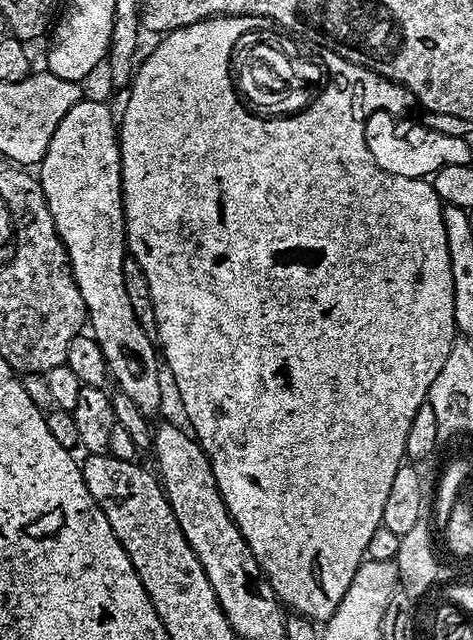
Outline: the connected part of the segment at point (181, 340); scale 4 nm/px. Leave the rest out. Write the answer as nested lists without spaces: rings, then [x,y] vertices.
[[[223,16],[223,17],[220,17],[220,18],[205,18],[205,19],[204,19],[204,20],[200,20],[200,21],[199,21],[199,22],[197,22],[197,23],[196,23],[196,24],[188,24],[188,25],[187,25],[187,26],[185,26],[185,27],[184,27],[184,28],[180,28],[180,29],[179,29],[179,30],[171,30],[171,31],[170,31],[170,33],[169,33],[169,34],[167,34],[167,35],[165,35],[165,37],[163,37],[163,38],[162,38],[162,39],[161,39],[161,41],[159,41],[159,42],[162,42],[162,43],[160,43],[160,44],[159,44],[159,46],[158,46],[158,47],[156,47],[156,48],[155,48],[155,50],[154,50],[154,51],[152,51],[152,52],[151,52],[151,54],[150,54],[150,55],[148,55],[148,56],[147,56],[147,58],[146,58],[146,59],[144,59],[144,60],[143,60],[143,58],[142,58],[142,59],[141,59],[141,62],[140,62],[140,65],[139,65],[139,66],[138,66],[138,67],[137,67],[137,70],[136,70],[136,73],[135,73],[135,74],[134,74],[134,75],[133,75],[133,79],[132,79],[132,85],[131,85],[131,86],[130,86],[130,87],[129,87],[129,90],[128,90],[128,93],[129,93],[129,92],[130,92],[130,99],[128,99],[128,100],[127,100],[127,102],[126,102],[126,111],[124,111],[124,112],[123,112],[123,114],[120,114],[120,145],[121,145],[121,148],[122,148],[122,211],[123,211],[123,212],[125,212],[125,214],[126,214],[126,249],[127,249],[127,251],[128,251],[128,254],[129,254],[129,257],[132,257],[132,258],[134,258],[134,259],[135,259],[135,260],[137,260],[137,262],[138,262],[138,263],[139,263],[139,264],[140,264],[140,268],[144,268],[144,276],[148,276],[148,284],[149,284],[149,285],[150,285],[150,299],[151,299],[151,300],[152,300],[152,304],[153,304],[153,305],[154,305],[154,311],[155,311],[155,312],[156,312],[156,324],[157,324],[157,325],[158,325],[158,336],[157,336],[157,339],[156,339],[156,342],[157,342],[157,345],[158,345],[158,346],[159,346],[159,347],[160,347],[160,354],[161,354],[161,357],[162,357],[162,358],[163,358],[163,359],[164,359],[164,366],[165,366],[165,369],[166,369],[166,366],[167,366],[167,368],[168,368],[168,369],[170,369],[170,374],[171,374],[171,376],[172,376],[172,377],[174,377],[174,386],[175,386],[175,388],[176,388],[176,389],[178,389],[178,398],[179,398],[179,400],[180,400],[180,401],[182,401],[182,410],[183,410],[183,412],[184,412],[184,413],[186,413],[186,418],[187,418],[187,420],[188,420],[188,421],[190,421],[190,426],[191,426],[191,427],[190,427],[190,426],[189,426],[189,429],[190,429],[190,430],[191,430],[191,431],[192,431],[192,434],[193,434],[193,437],[194,437],[194,438],[195,438],[195,439],[196,439],[196,440],[197,440],[197,441],[198,441],[198,443],[199,443],[199,444],[201,444],[201,445],[202,445],[202,450],[203,450],[203,451],[204,451],[204,453],[206,453],[206,454],[207,454],[207,455],[208,455],[208,457],[209,457],[209,458],[210,458],[210,467],[211,467],[211,468],[212,468],[212,472],[213,472],[213,473],[214,473],[214,484],[215,484],[215,486],[217,486],[217,487],[218,487],[218,494],[219,494],[219,495],[220,495],[220,496],[221,496],[221,497],[222,497],[222,499],[223,499],[223,500],[224,500],[224,504],[225,504],[225,505],[226,505],[226,510],[227,510],[227,512],[229,512],[229,514],[230,514],[230,518],[231,518],[231,520],[232,520],[232,521],[234,521],[234,523],[235,523],[235,524],[236,524],[236,528],[237,528],[237,529],[238,529],[238,531],[239,531],[239,532],[241,532],[241,534],[242,534],[242,535],[243,535],[243,536],[244,536],[244,540],[245,540],[245,541],[246,541],[246,543],[247,543],[247,544],[248,544],[248,548],[252,548],[252,556],[256,556],[256,560],[257,560],[257,561],[258,561],[258,563],[259,563],[259,564],[260,564],[260,568],[261,568],[261,569],[262,569],[262,572],[263,572],[263,574],[265,574],[265,575],[266,575],[266,578],[267,578],[267,579],[268,579],[268,581],[269,581],[269,582],[270,582],[270,587],[271,587],[271,588],[273,588],[273,590],[274,590],[274,591],[275,591],[275,592],[276,592],[276,596],[277,596],[277,597],[278,597],[278,601],[279,601],[279,602],[281,602],[281,603],[282,603],[282,605],[283,605],[283,607],[286,607],[286,608],[289,608],[289,609],[290,609],[290,610],[291,610],[291,611],[293,611],[293,613],[294,613],[294,614],[295,614],[295,615],[302,615],[302,616],[303,616],[303,617],[305,617],[305,618],[308,618],[308,619],[311,619],[311,620],[313,620],[313,621],[314,621],[314,622],[315,622],[315,623],[318,623],[318,624],[322,624],[322,623],[325,623],[325,621],[326,621],[326,619],[327,619],[327,618],[331,618],[331,617],[332,617],[332,615],[333,615],[333,614],[334,614],[334,613],[335,613],[335,612],[336,612],[336,608],[337,608],[337,607],[338,607],[338,605],[339,605],[339,604],[340,604],[340,600],[344,600],[344,592],[348,592],[348,584],[352,584],[352,576],[356,576],[356,572],[357,572],[357,571],[358,571],[358,567],[359,567],[359,566],[361,566],[361,565],[362,565],[362,563],[363,563],[363,561],[364,561],[364,559],[365,559],[365,558],[366,558],[366,557],[367,557],[367,555],[366,555],[366,549],[367,549],[367,548],[368,548],[368,542],[369,542],[369,540],[370,540],[370,539],[371,539],[371,537],[372,537],[372,534],[373,534],[373,532],[375,532],[375,531],[376,531],[376,530],[377,530],[377,528],[379,528],[379,526],[381,526],[381,524],[382,524],[382,513],[383,513],[383,512],[384,512],[384,500],[388,500],[388,488],[392,488],[392,480],[393,480],[393,479],[394,479],[394,477],[395,477],[395,476],[396,476],[396,472],[397,472],[397,471],[398,471],[398,470],[399,470],[399,469],[400,469],[400,468],[401,468],[401,467],[402,467],[402,465],[403,465],[403,464],[404,464],[404,459],[405,459],[405,457],[406,457],[406,452],[405,452],[405,440],[407,440],[407,439],[408,439],[408,430],[409,430],[409,428],[410,428],[410,427],[411,427],[411,425],[412,425],[412,420],[413,420],[413,417],[414,417],[414,416],[416,416],[416,412],[417,412],[417,409],[418,409],[418,408],[420,408],[420,406],[421,406],[421,405],[422,405],[422,403],[425,403],[425,402],[426,402],[426,401],[427,401],[427,394],[428,394],[428,392],[429,392],[429,385],[430,385],[430,383],[431,383],[431,382],[432,382],[432,380],[434,380],[434,378],[435,378],[435,376],[436,376],[436,374],[437,374],[437,372],[438,372],[438,370],[440,370],[440,368],[442,368],[442,365],[443,365],[443,364],[444,364],[444,360],[446,360],[446,358],[447,358],[447,357],[448,357],[448,354],[449,354],[449,352],[450,352],[450,350],[451,350],[451,348],[452,348],[452,347],[453,347],[453,344],[454,344],[454,341],[455,341],[455,339],[456,339],[456,327],[455,327],[455,325],[454,325],[454,293],[453,293],[453,292],[452,292],[452,264],[451,264],[451,263],[450,263],[450,261],[449,261],[449,260],[448,260],[448,236],[447,236],[447,235],[446,235],[446,233],[445,233],[445,232],[444,232],[444,220],[443,220],[443,219],[442,219],[442,207],[443,207],[443,205],[444,205],[444,203],[443,203],[443,201],[442,201],[442,199],[441,199],[441,198],[439,198],[439,197],[438,197],[438,193],[436,193],[436,191],[434,191],[434,184],[433,184],[433,181],[430,181],[430,180],[427,180],[427,179],[426,179],[426,178],[425,178],[425,177],[423,177],[423,178],[413,178],[413,177],[412,177],[412,176],[398,176],[398,175],[393,175],[393,174],[392,174],[392,173],[390,173],[390,172],[386,172],[386,171],[384,171],[384,170],[383,170],[383,168],[380,168],[380,166],[379,166],[379,165],[378,165],[378,164],[376,164],[376,162],[375,162],[375,161],[374,161],[374,160],[373,160],[373,158],[372,158],[372,154],[371,154],[371,152],[369,152],[369,150],[368,150],[368,144],[366,144],[366,143],[365,143],[365,122],[366,122],[366,117],[367,117],[367,115],[368,115],[368,114],[370,114],[370,112],[371,112],[371,111],[373,111],[373,110],[380,110],[380,109],[384,109],[384,110],[389,110],[389,111],[391,111],[391,112],[399,112],[399,111],[398,111],[398,110],[406,110],[406,109],[408,109],[408,108],[409,108],[409,106],[410,106],[410,105],[411,105],[411,106],[412,106],[412,107],[413,107],[413,106],[414,106],[414,105],[415,105],[415,102],[416,102],[416,99],[415,99],[415,97],[414,97],[414,95],[413,95],[413,94],[411,94],[411,93],[410,93],[410,91],[409,91],[409,90],[407,90],[407,89],[406,89],[406,87],[404,87],[404,86],[401,86],[401,84],[399,84],[399,83],[398,83],[398,82],[390,82],[390,81],[389,81],[389,80],[388,80],[388,79],[387,79],[387,78],[385,78],[385,77],[384,77],[384,76],[380,76],[380,75],[379,75],[379,74],[377,74],[377,73],[376,73],[376,72],[372,72],[372,71],[371,71],[371,70],[369,70],[369,69],[368,69],[368,68],[364,68],[364,67],[363,67],[363,66],[357,66],[357,65],[356,65],[356,64],[352,64],[352,63],[351,63],[351,62],[349,62],[349,61],[348,61],[348,60],[344,60],[344,59],[343,59],[343,58],[341,58],[341,57],[340,57],[340,56],[339,56],[339,54],[334,54],[334,53],[332,53],[332,51],[330,51],[330,50],[328,50],[328,49],[323,49],[323,50],[322,50],[322,51],[321,51],[321,54],[320,54],[320,61],[322,61],[322,62],[323,62],[323,64],[324,64],[324,65],[326,65],[326,74],[327,74],[327,75],[328,75],[328,79],[329,79],[329,78],[330,78],[330,83],[328,83],[328,84],[327,84],[327,86],[326,86],[326,87],[324,87],[324,86],[325,86],[325,85],[323,85],[323,86],[322,86],[322,87],[321,87],[321,89],[319,89],[319,90],[318,90],[318,91],[317,91],[317,94],[316,94],[316,97],[315,97],[315,98],[314,98],[314,99],[313,99],[313,101],[311,101],[311,102],[310,102],[310,103],[309,103],[309,105],[307,105],[307,106],[306,106],[306,107],[305,107],[305,108],[302,108],[302,109],[306,109],[306,108],[307,108],[307,110],[302,110],[302,111],[300,111],[300,112],[299,112],[299,114],[294,114],[294,115],[292,115],[292,116],[291,116],[291,118],[278,118],[278,117],[282,117],[282,116],[259,116],[259,115],[258,115],[258,114],[257,114],[257,113],[254,113],[254,112],[251,112],[251,111],[250,111],[250,110],[249,110],[249,109],[247,109],[247,107],[246,107],[246,106],[245,106],[245,105],[243,105],[243,103],[242,103],[242,102],[241,102],[241,101],[240,101],[240,95],[239,95],[239,93],[238,93],[238,91],[237,91],[237,89],[236,89],[236,87],[235,87],[235,85],[234,85],[234,80],[233,80],[233,77],[232,77],[232,67],[231,67],[231,65],[230,65],[230,51],[231,51],[231,49],[232,49],[232,33],[231,33],[231,34],[230,34],[230,22],[231,22],[231,19],[230,19],[230,18],[229,18],[229,17],[226,17],[226,16]]]

